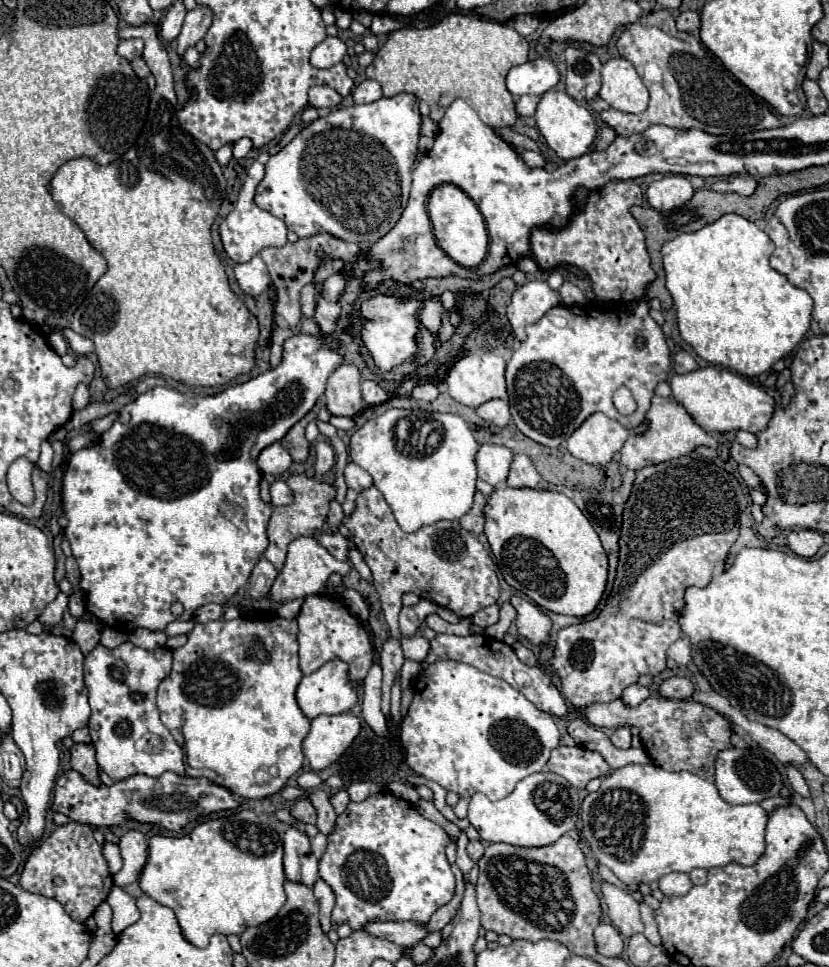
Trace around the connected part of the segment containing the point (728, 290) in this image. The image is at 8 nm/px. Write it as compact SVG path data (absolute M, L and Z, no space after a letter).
M722 215L716 223L712 225L706 225L702 227L700 231L696 233L682 233L678 235L676 239L668 241L662 245L662 257L664 257L664 271L666 271L666 287L674 299L674 305L676 305L676 319L678 319L678 329L680 329L680 335L682 339L708 363L714 363L714 365L722 365L726 369L732 369L732 371L738 371L746 377L754 377L754 375L762 375L766 371L770 371L770 367L784 359L802 339L804 335L808 333L810 329L810 315L812 315L812 297L802 291L802 289L796 289L792 287L784 275L776 273L772 267L770 267L770 253L774 251L774 243L768 239L768 235L764 231L760 231L754 223L746 221L744 217L740 215Z

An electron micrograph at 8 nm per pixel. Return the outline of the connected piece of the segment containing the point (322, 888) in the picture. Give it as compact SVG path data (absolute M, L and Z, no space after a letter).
M316 881L314 883L314 895L316 895L316 901L320 905L320 923L322 923L322 929L328 933L330 931L330 913L336 905L336 897L332 893L332 887L326 883L326 881Z

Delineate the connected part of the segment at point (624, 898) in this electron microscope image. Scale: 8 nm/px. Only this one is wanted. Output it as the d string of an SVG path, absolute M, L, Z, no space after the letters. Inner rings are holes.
M602 883L602 893L608 905L608 917L624 939L630 939L632 935L644 931L644 925L640 921L638 903L626 891L610 883Z

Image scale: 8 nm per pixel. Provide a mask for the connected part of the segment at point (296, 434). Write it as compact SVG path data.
M317 403L304 419L300 419L300 421L292 427L294 459L298 459L298 463L304 463L304 461L308 459L308 455L310 455L310 443L308 443L308 439L304 437L304 429L306 429L306 425L308 425L310 421L314 421L314 419L316 419L316 415L318 415L320 407L320 403Z

